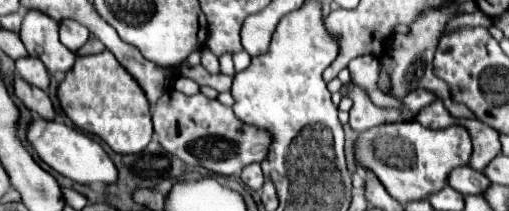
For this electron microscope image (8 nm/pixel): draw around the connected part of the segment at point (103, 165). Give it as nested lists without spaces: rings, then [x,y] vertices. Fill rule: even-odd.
[[[31,116],[31,124],[27,130],[27,140],[37,152],[37,156],[55,172],[61,176],[67,176],[79,184],[93,184],[93,182],[105,182],[111,184],[117,180],[117,168],[107,156],[107,152],[101,148],[99,142],[89,138],[85,132],[71,128],[63,122],[45,120],[39,116]]]

